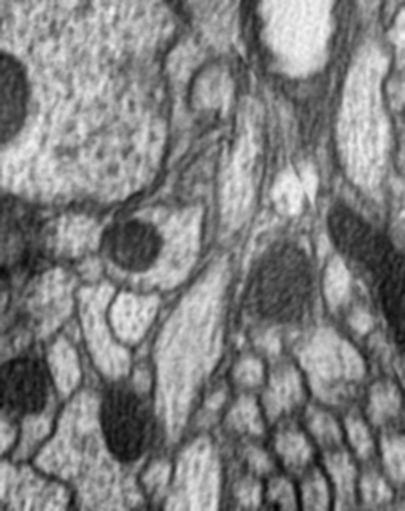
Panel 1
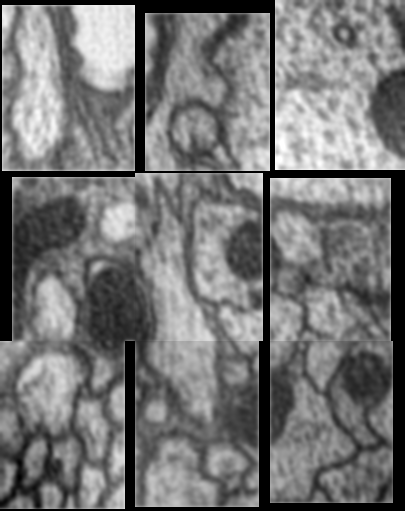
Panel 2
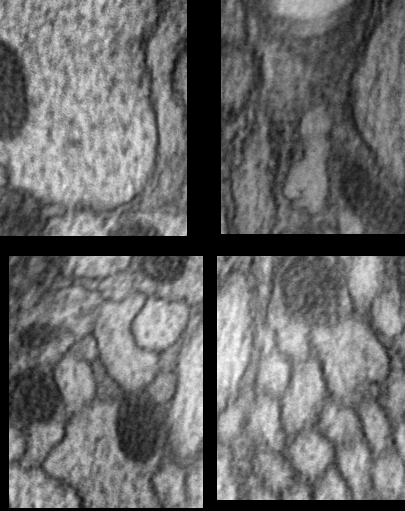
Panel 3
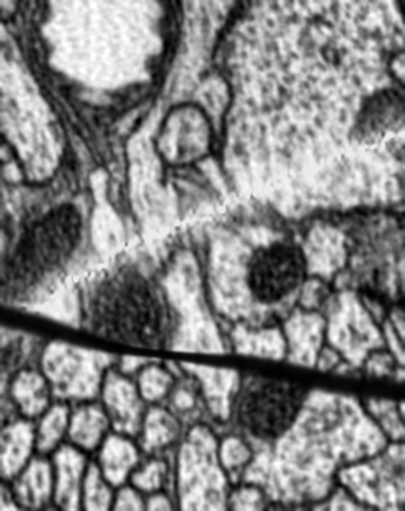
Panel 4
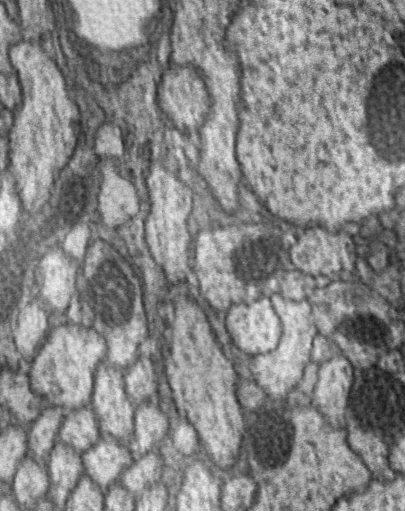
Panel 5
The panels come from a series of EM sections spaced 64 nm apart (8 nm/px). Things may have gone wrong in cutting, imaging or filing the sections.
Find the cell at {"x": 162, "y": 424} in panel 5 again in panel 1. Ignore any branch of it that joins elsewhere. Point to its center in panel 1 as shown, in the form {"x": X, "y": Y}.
{"x": 243, "y": 418}

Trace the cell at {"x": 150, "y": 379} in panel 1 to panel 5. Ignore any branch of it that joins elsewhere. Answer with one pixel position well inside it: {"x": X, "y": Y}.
{"x": 251, "y": 398}

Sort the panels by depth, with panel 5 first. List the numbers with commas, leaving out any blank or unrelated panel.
5, 3, 1, 4, 2

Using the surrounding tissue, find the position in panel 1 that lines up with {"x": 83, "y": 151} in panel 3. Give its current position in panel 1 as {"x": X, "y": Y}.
{"x": 78, "y": 158}

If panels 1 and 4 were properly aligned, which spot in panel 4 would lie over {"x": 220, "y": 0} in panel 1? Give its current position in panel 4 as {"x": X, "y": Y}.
{"x": 201, "y": 5}

